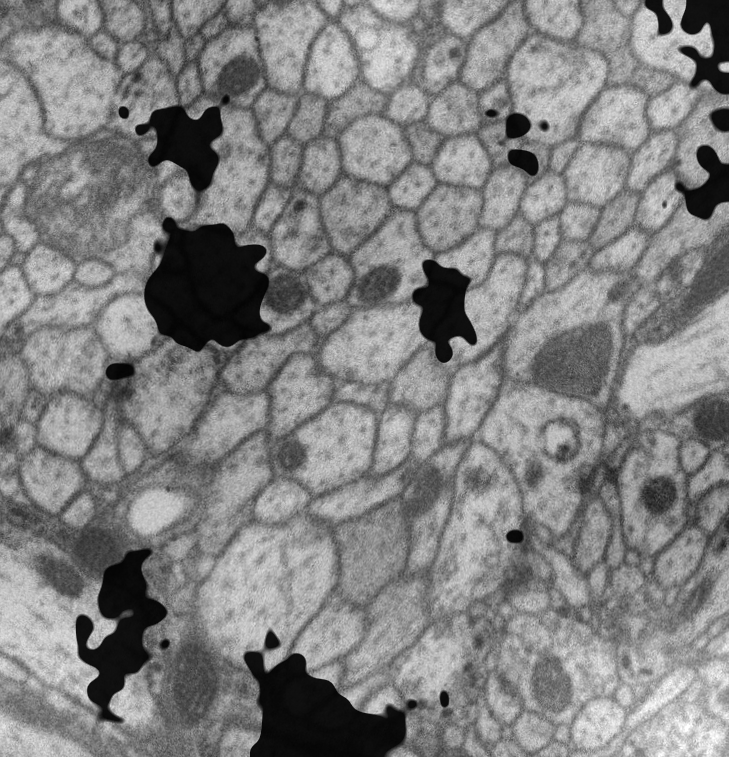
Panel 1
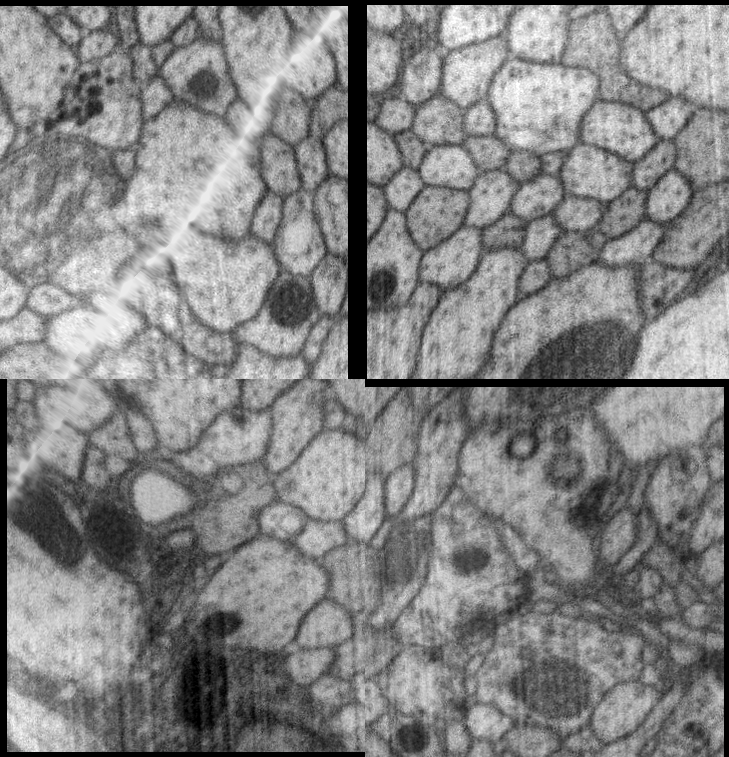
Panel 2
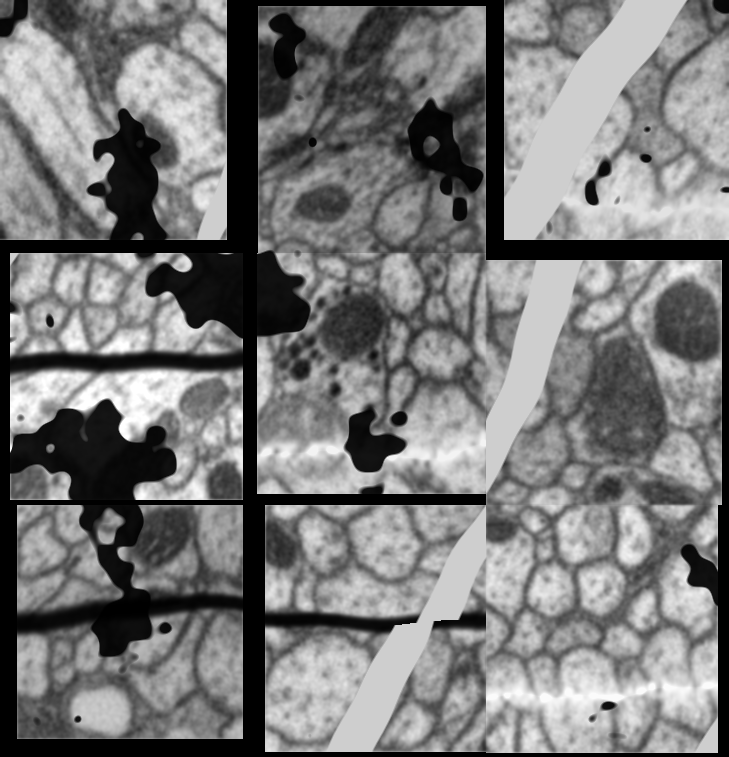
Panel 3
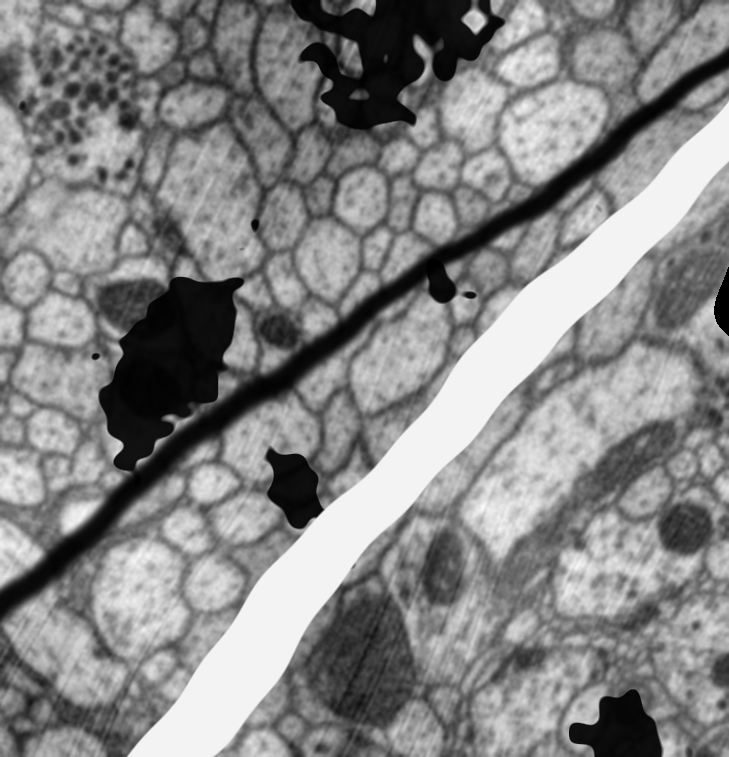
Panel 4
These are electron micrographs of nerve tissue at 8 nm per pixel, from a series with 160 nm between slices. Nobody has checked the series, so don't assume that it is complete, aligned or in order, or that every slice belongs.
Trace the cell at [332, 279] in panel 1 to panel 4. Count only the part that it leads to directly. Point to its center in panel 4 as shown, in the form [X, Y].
[320, 326]

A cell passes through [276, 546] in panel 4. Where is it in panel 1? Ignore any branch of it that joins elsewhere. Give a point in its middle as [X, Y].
[373, 549]

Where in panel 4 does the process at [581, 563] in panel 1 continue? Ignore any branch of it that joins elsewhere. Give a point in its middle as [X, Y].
[643, 497]

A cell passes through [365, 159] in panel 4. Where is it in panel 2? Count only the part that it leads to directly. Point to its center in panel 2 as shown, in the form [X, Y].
[336, 103]

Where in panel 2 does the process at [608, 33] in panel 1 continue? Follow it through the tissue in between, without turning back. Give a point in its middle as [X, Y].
[591, 45]

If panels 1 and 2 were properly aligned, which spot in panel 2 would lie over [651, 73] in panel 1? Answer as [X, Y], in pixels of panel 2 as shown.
[646, 84]

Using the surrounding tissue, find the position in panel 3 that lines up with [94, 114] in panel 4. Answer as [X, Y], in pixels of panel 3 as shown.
[342, 361]

